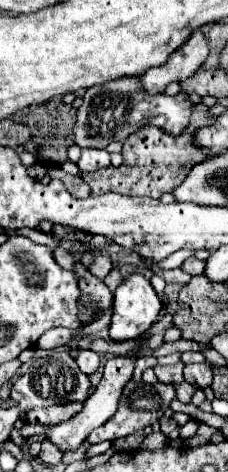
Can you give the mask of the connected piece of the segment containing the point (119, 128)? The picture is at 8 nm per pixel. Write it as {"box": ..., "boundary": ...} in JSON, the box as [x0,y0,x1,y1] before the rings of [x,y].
{"box":[74,76,192,148],"boundary":[[[138,76],[118,78],[92,86],[84,92],[84,104],[78,108],[78,122],[74,126],[74,138],[80,148],[106,148],[112,140],[124,140],[128,134],[136,134],[144,126],[156,126],[170,136],[182,134],[190,124],[192,102],[188,94],[176,96],[148,94],[140,88]]]}

